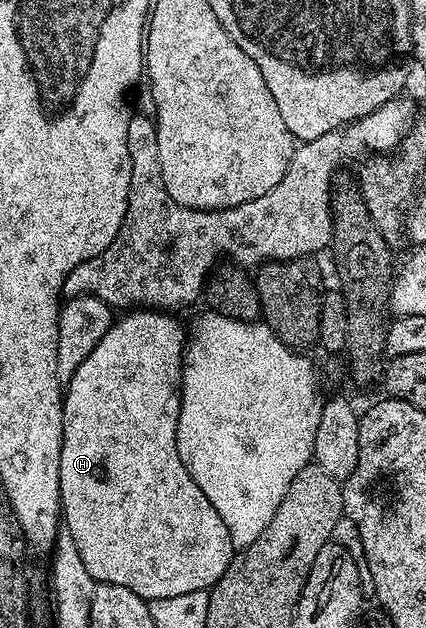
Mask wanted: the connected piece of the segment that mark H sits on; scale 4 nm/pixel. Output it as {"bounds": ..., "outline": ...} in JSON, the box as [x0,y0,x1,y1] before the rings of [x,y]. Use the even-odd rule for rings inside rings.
{"bounds":[60,308,236,596],"outline":[[[134,308],[122,319],[111,321],[108,332],[88,352],[84,364],[76,368],[72,380],[65,383],[62,400],[62,447],[60,448],[60,496],[62,497],[62,517],[64,530],[76,540],[76,548],[80,551],[80,560],[84,560],[84,568],[94,577],[95,583],[107,582],[120,584],[129,590],[147,592],[172,592],[176,596],[184,596],[184,592],[200,592],[209,590],[224,576],[230,561],[234,559],[236,547],[232,544],[232,536],[228,528],[224,528],[224,520],[220,520],[220,512],[212,508],[208,496],[200,492],[196,480],[184,468],[184,460],[180,460],[180,452],[176,448],[176,424],[180,416],[182,403],[182,363],[184,347],[188,341],[188,330],[174,319],[175,315],[161,310]]]}

